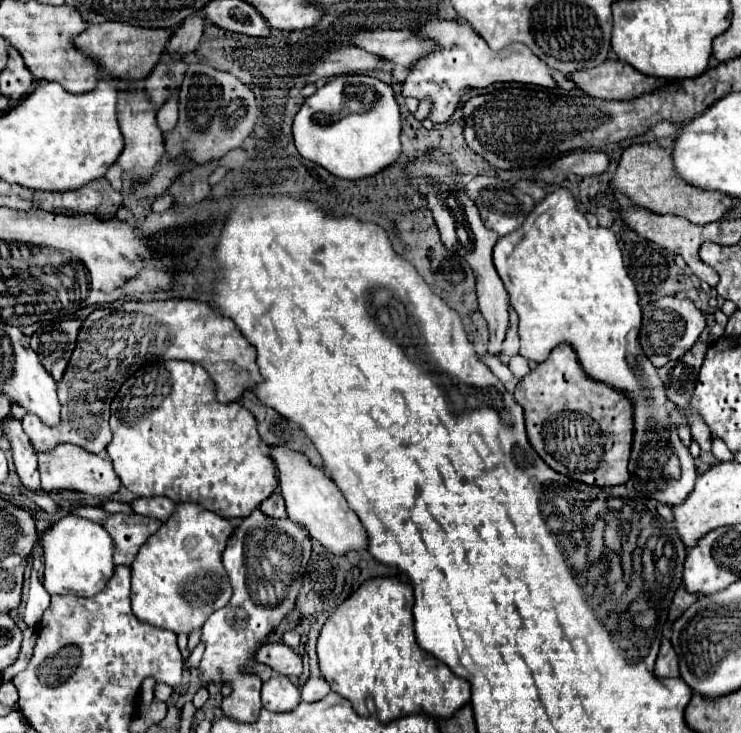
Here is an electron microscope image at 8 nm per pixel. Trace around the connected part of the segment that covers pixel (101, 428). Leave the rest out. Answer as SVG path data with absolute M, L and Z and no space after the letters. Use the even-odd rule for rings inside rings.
M191 299L147 303L127 301L123 303L123 313L97 309L85 319L65 375L57 381L63 427L37 425L37 417L27 413L23 417L23 429L39 453L55 449L55 445L61 443L71 443L101 455L111 443L109 405L125 379L131 377L131 373L143 363L153 359L183 359L201 363L201 367L215 379L217 399L221 403L235 403L241 401L247 389L253 389L253 385L263 381L255 357L255 347L243 337L239 327L229 317L215 313L215 309L207 303Z

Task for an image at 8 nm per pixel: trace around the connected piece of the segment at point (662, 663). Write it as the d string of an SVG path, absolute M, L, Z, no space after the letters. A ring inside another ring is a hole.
M663 639L661 649L659 649L659 657L655 661L655 677L663 679L663 677L679 677L679 663L677 663L677 655L669 643L669 639Z

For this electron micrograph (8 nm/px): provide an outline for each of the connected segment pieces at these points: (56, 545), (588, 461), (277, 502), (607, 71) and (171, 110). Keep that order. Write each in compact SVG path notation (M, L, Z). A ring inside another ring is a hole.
M63 517L51 527L39 531L39 543L43 547L45 581L43 587L49 595L97 595L113 575L113 541L109 533L89 519Z
M559 345L549 359L531 369L513 393L525 411L527 437L537 455L557 473L597 487L629 481L629 453L633 441L631 401L605 383L589 379L569 345Z
M273 493L269 499L265 499L259 509L267 515L267 517L273 517L273 519L285 519L287 513L285 513L285 503L283 503L283 497L281 493Z
M605 61L593 69L575 71L569 79L589 97L599 99L635 99L661 85L663 79L649 77L623 61Z
M177 95L169 99L159 111L157 111L157 121L163 133L171 131L177 125Z

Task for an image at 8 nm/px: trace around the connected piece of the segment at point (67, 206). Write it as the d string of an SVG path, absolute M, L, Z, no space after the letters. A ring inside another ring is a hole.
M95 179L73 191L47 191L47 197L51 197L51 205L47 205L47 211L51 213L93 213L101 219L109 219L111 213L115 213L117 207L123 203L121 193L115 191L107 179Z

